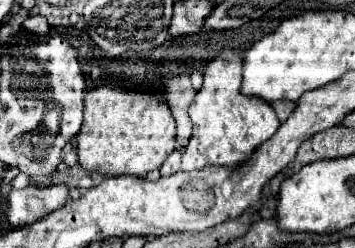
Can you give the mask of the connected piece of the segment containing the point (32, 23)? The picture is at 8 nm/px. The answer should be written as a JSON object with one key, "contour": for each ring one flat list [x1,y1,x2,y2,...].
{"contour":[[27,16,21,22,21,30,29,32,29,34,37,34,37,36,47,36,49,34,49,26,47,26,47,20,43,16]]}

